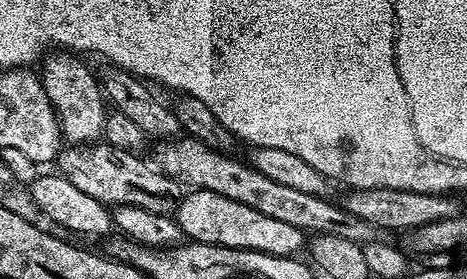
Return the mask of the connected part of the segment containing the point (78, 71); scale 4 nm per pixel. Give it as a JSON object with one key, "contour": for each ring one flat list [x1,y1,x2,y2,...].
{"contour":[[50,52,40,62,42,87,58,118,58,129,70,144,90,144,101,139,108,115,99,79,82,62,85,61,73,52]]}

